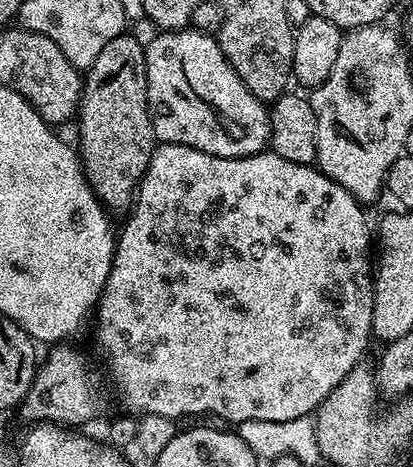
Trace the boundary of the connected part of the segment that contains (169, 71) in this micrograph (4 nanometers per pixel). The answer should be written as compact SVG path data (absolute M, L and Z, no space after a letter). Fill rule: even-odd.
M193 29L162 31L146 48L146 96L158 143L175 143L212 153L216 157L239 159L259 155L270 142L270 112L267 104L249 91L236 69L221 51L217 38Z

